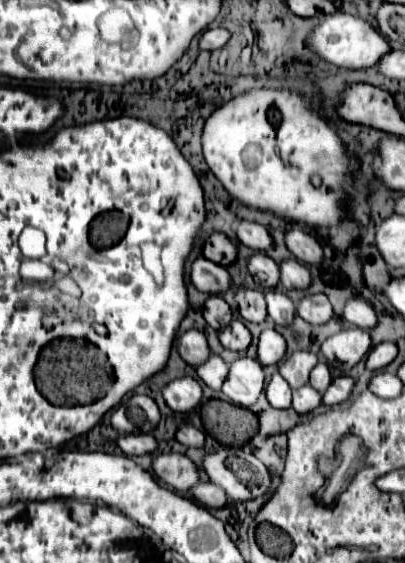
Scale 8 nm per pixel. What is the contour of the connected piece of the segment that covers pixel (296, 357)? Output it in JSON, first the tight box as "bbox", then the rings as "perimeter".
{"bbox":[278,350,318,388],"perimeter":[[[296,350],[278,362],[278,372],[292,388],[300,388],[300,384],[308,382],[310,368],[314,368],[316,362],[318,362],[318,356],[314,352]]]}

